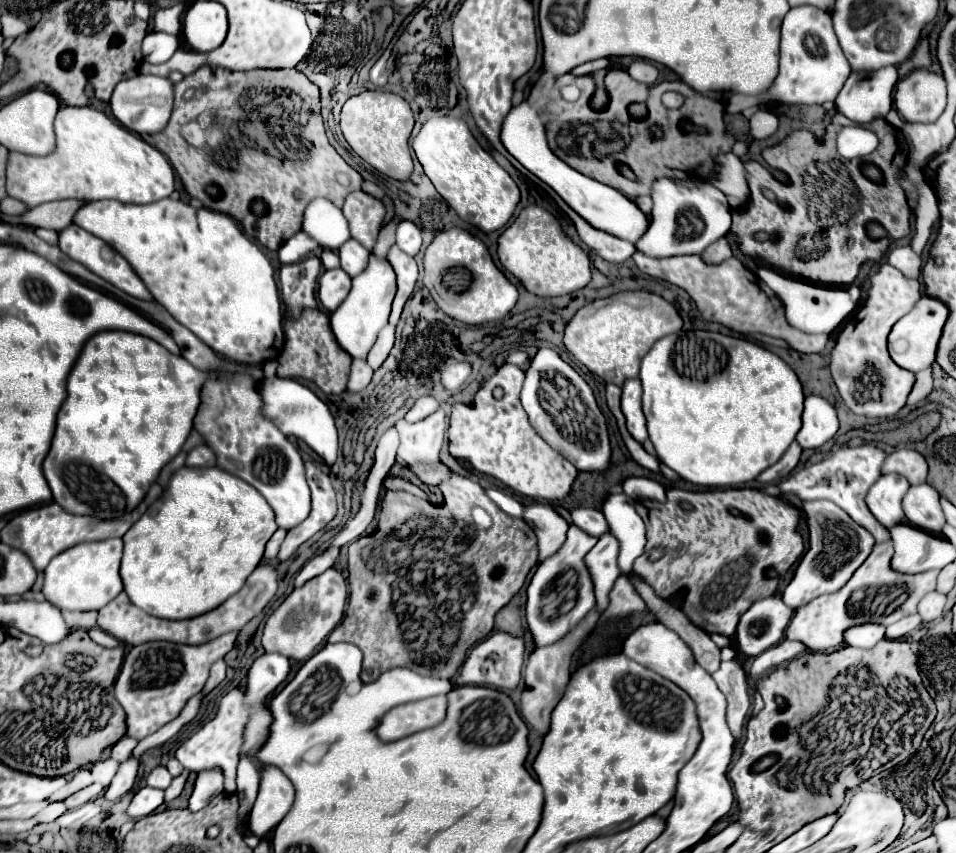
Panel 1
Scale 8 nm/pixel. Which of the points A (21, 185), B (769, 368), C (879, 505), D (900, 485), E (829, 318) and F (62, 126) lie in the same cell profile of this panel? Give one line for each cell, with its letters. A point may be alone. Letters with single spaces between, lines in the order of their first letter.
A F
B
C D
E

